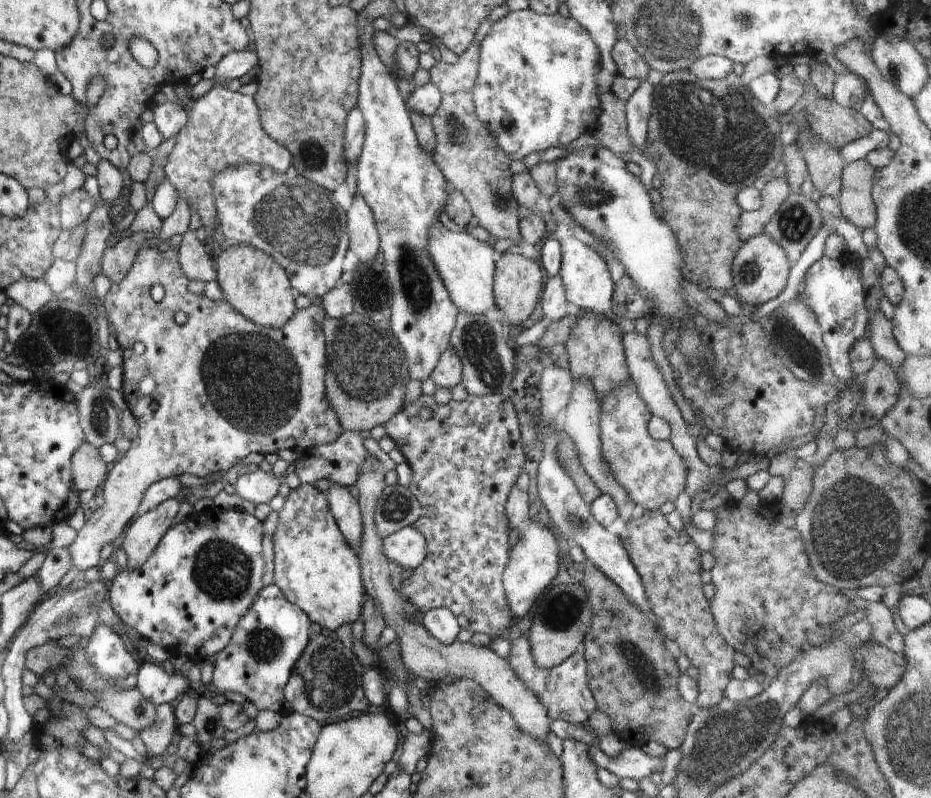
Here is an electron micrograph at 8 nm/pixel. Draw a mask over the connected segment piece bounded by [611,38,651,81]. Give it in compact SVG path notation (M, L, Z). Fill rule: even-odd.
M620 38L611 53L612 61L616 64L617 73L624 78L636 78L636 80L646 81L648 72L651 70L646 62L634 52L628 42Z

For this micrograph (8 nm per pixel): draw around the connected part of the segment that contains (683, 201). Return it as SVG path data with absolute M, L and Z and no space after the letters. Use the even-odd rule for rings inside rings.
M680 70L664 75L662 80L660 80L660 84L654 87L654 91L652 92L652 110L650 110L646 146L644 146L644 150L638 151L643 156L652 160L657 172L660 172L660 176L662 176L661 186L658 188L660 196L662 197L662 202L658 207L660 216L662 220L670 226L674 234L676 234L676 238L678 238L678 246L680 246L680 250L682 250L682 254L684 254L685 266L683 267L683 271L685 281L692 282L692 284L698 286L702 291L715 288L716 290L723 290L727 293L732 292L733 261L742 244L738 232L738 222L742 211L736 202L736 194L738 190L742 190L742 188L753 187L759 177L770 175L783 161L783 147L781 138L779 137L780 131L784 126L783 122L772 116L770 107L760 104L760 102L752 96L752 92L748 90L746 83L746 79L738 76L738 74L735 74L733 71L730 72L728 76L724 76L722 80L700 79L698 76L694 76L692 72L689 72L689 70Z

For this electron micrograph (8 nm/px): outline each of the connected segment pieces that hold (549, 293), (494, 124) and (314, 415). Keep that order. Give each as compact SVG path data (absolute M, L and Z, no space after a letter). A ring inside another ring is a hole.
M559 275L548 279L546 286L542 290L539 302L540 306L542 306L544 317L551 322L562 320L572 310L571 305L567 302L564 284L562 284L562 278Z
M532 8L509 12L492 23L492 28L479 44L478 76L472 90L474 114L490 131L493 144L510 160L523 160L550 147L564 148L582 134L593 134L601 114L597 96L600 52L590 34L565 14L544 15Z
M143 247L136 256L136 260L128 274L124 276L124 280L119 284L114 284L108 290L106 298L104 298L103 308L108 316L108 324L116 330L117 347L124 354L124 362L121 365L124 378L122 382L122 395L132 412L137 424L139 425L138 436L130 440L130 448L125 454L118 458L118 463L110 470L105 478L105 483L99 490L99 494L104 497L104 504L97 511L92 513L86 524L77 532L76 539L72 544L66 546L68 554L70 554L70 566L80 571L86 571L88 568L100 567L101 551L106 544L114 543L114 540L122 534L122 530L128 526L128 522L137 514L136 508L145 496L146 490L150 484L169 478L170 476L180 477L184 474L191 474L198 477L207 477L214 473L222 473L230 470L233 466L241 463L242 459L250 453L258 453L262 455L278 454L280 450L290 449L296 452L310 449L314 446L324 445L336 442L343 434L342 426L336 417L334 408L330 406L328 394L326 394L325 377L326 377L326 342L322 331L322 322L326 320L326 314L322 305L313 304L303 310L294 310L292 318L288 318L288 322L282 328L267 328L258 324L254 324L247 320L234 309L227 301L212 302L203 295L192 294L188 290L190 280L184 276L180 262L178 261L179 250L170 247L165 252L158 252L154 247ZM155 284L160 285L164 290L164 298L160 302L156 302L151 297L150 289ZM178 312L186 314L186 323L180 325L176 323L175 316Z

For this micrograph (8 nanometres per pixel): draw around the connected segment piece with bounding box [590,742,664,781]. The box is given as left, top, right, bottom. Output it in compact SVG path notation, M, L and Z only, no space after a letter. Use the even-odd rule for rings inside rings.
M598 743L590 745L590 756L599 768L606 769L619 779L630 778L640 781L654 774L656 770L664 769L664 759L650 756L644 749L630 746L628 743L624 752L620 752L618 758L608 758L599 748Z

